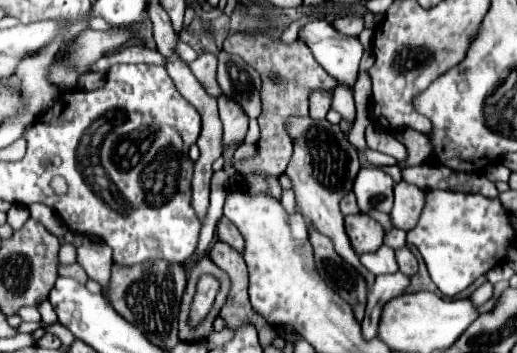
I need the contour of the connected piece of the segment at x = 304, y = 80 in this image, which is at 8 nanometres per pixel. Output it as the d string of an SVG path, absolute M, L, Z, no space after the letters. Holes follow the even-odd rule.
M234 33L224 41L224 51L232 55L240 55L246 63L250 63L262 75L262 113L258 117L260 139L256 143L256 155L252 159L244 159L236 163L236 169L244 175L262 173L262 175L282 175L290 155L292 155L292 139L284 129L284 121L290 115L308 115L308 91L310 89L332 89L336 81L324 73L322 65L312 57L312 51L302 39L286 45L278 37L268 33ZM274 71L282 77L282 81L272 81L268 73Z

